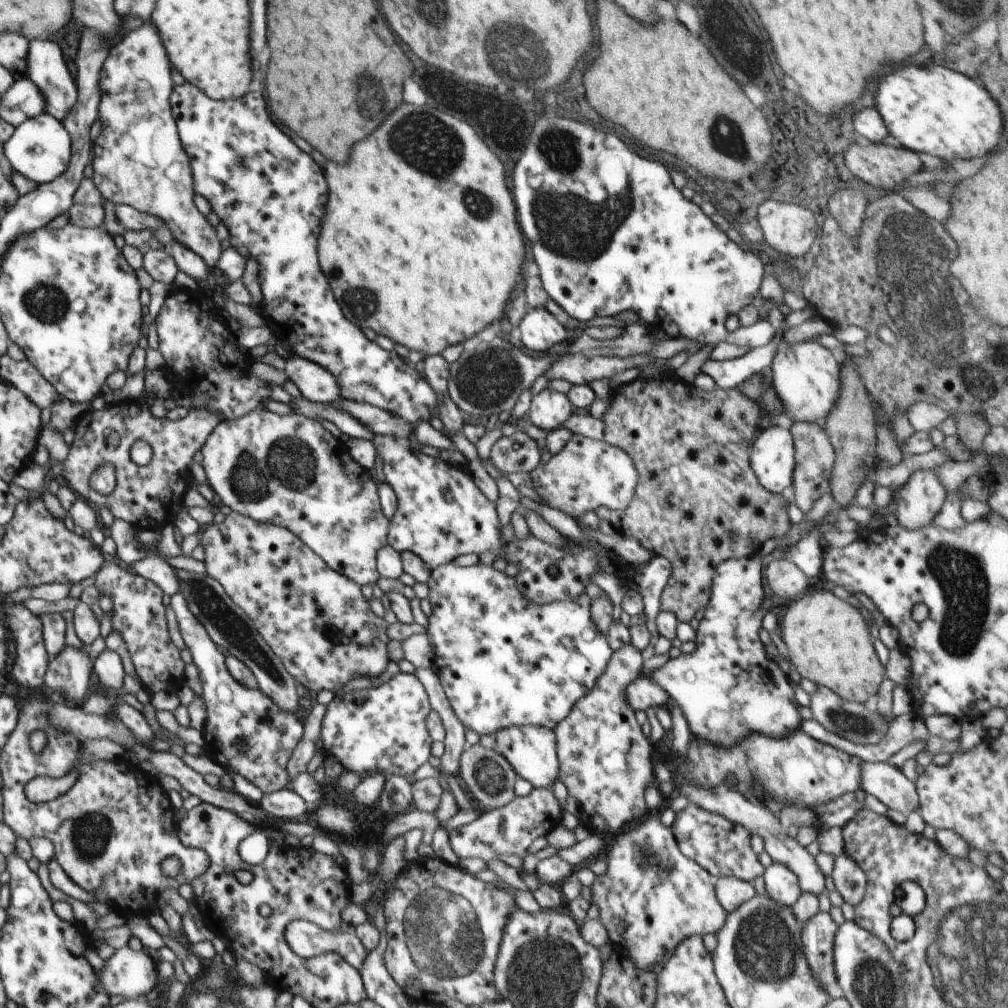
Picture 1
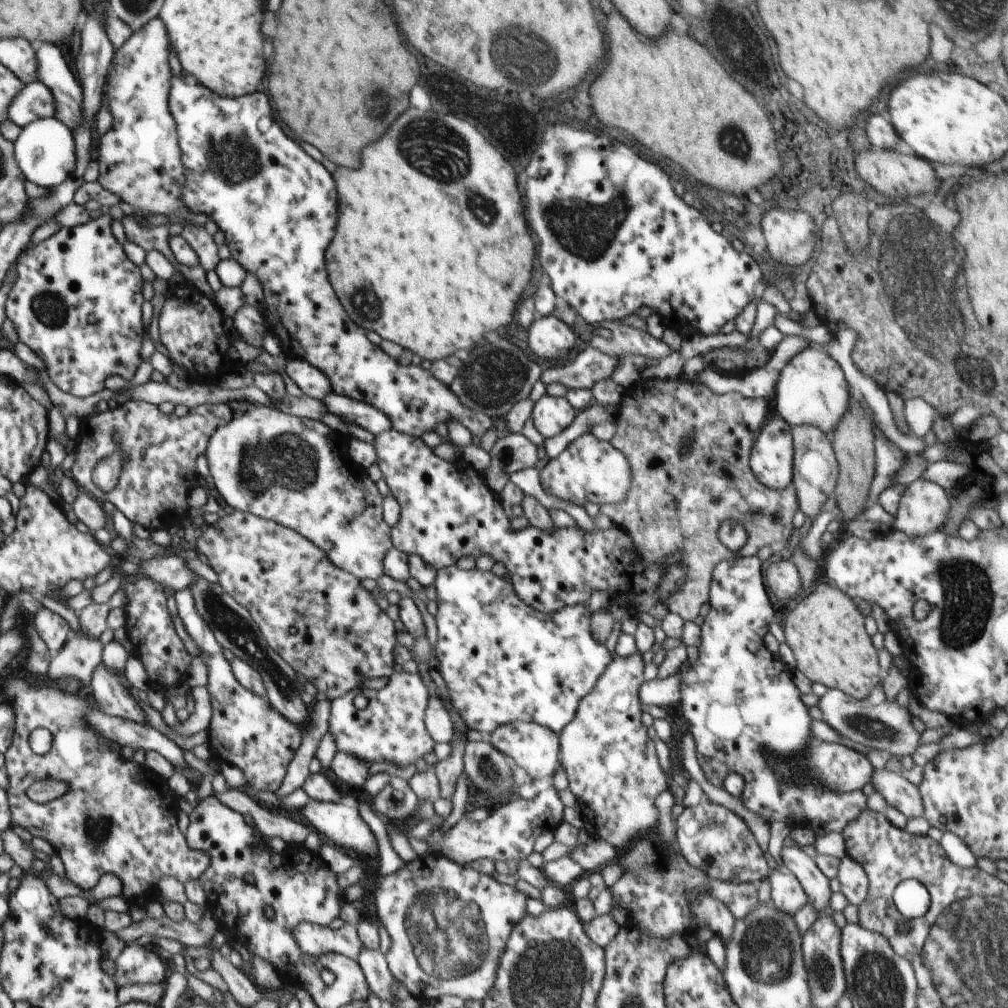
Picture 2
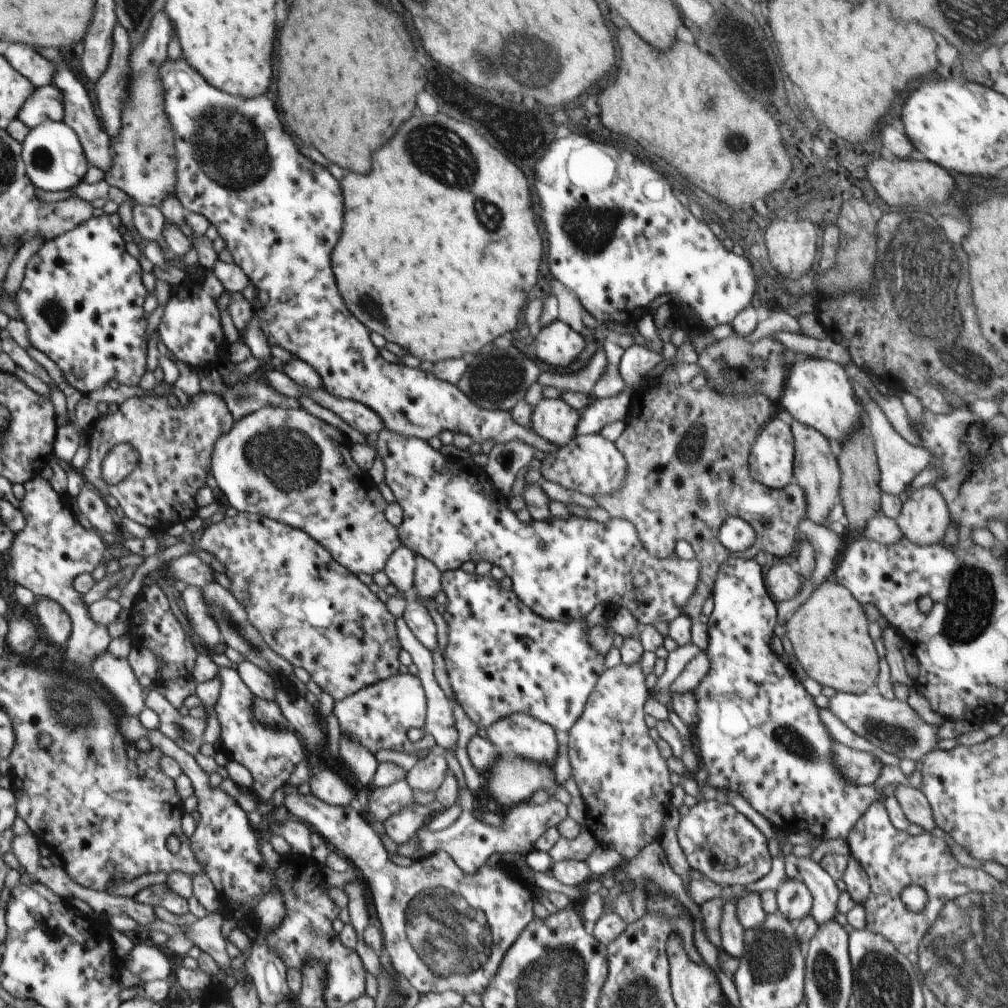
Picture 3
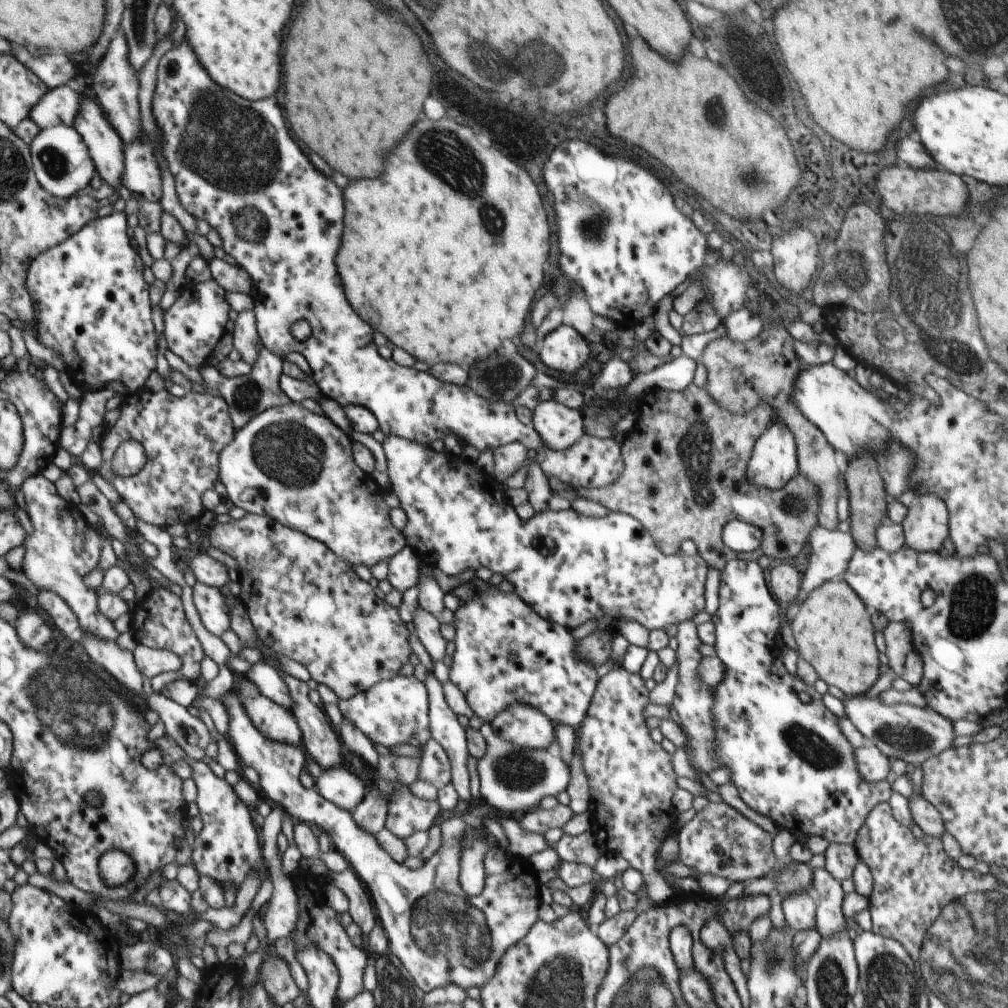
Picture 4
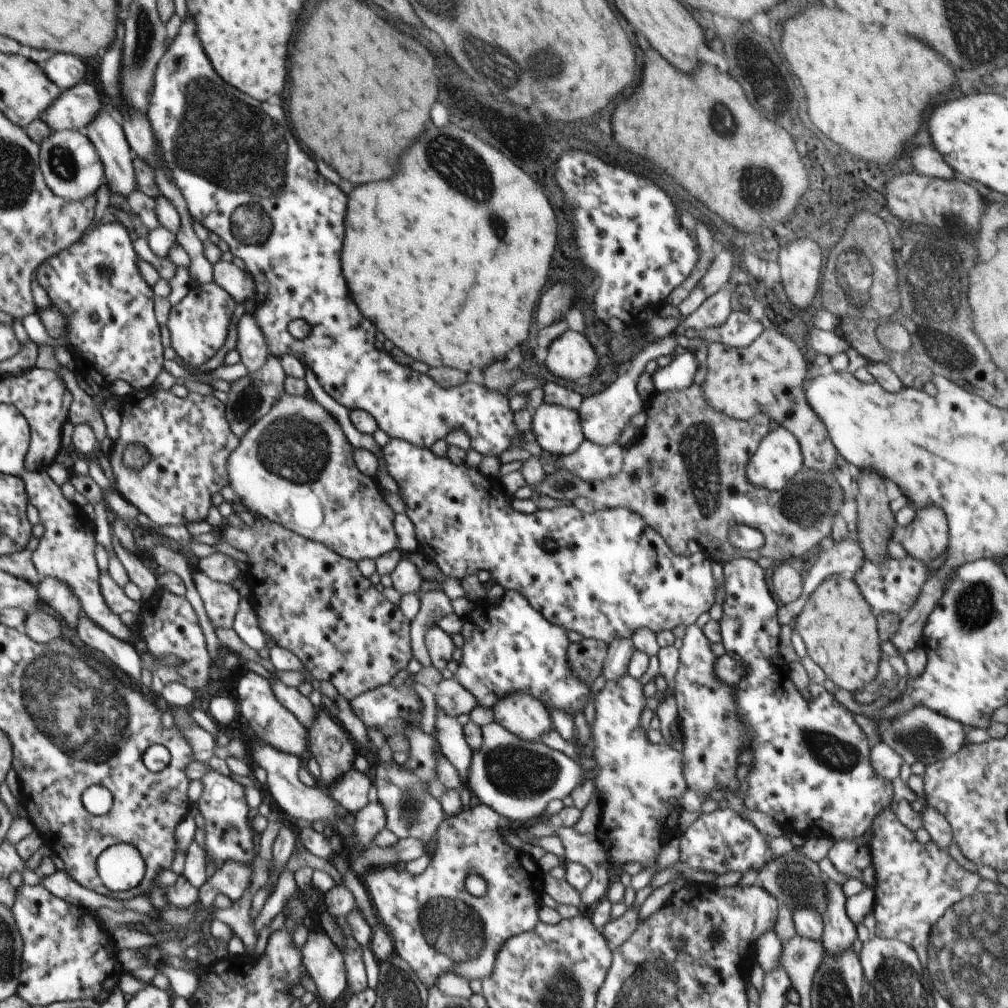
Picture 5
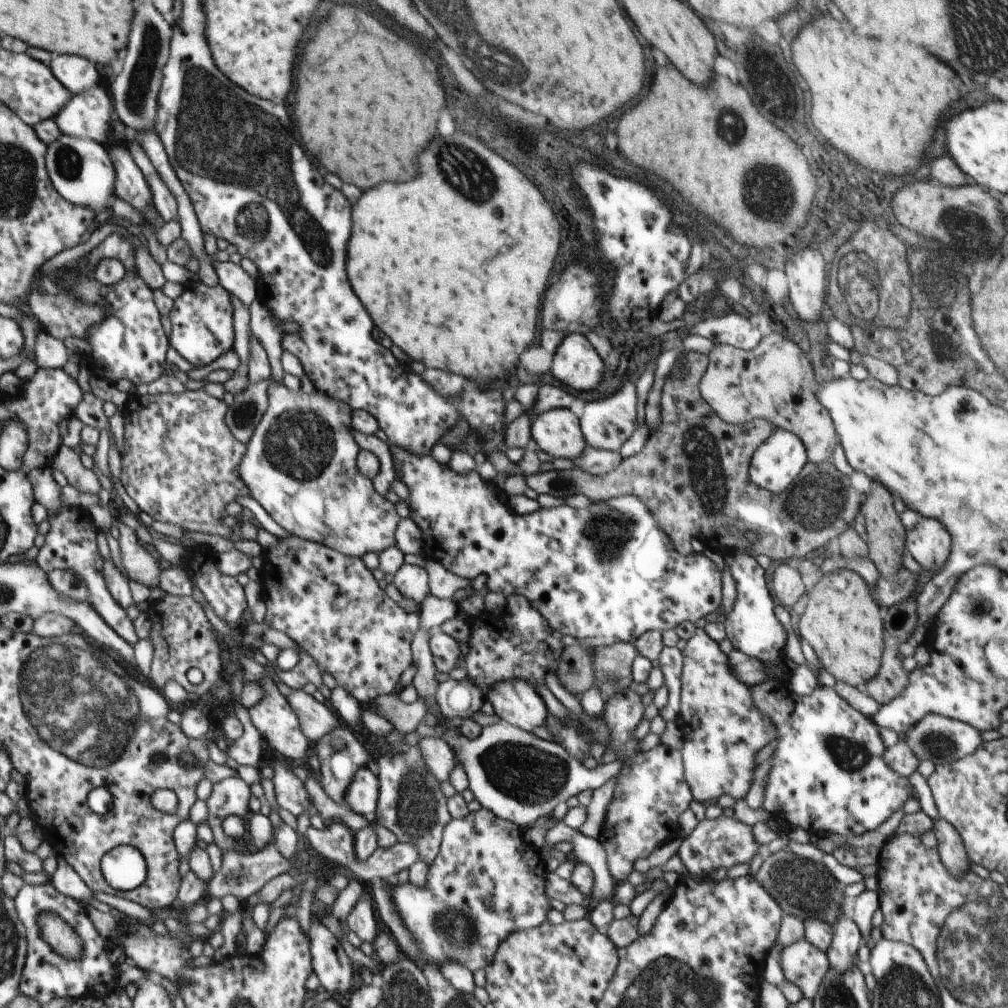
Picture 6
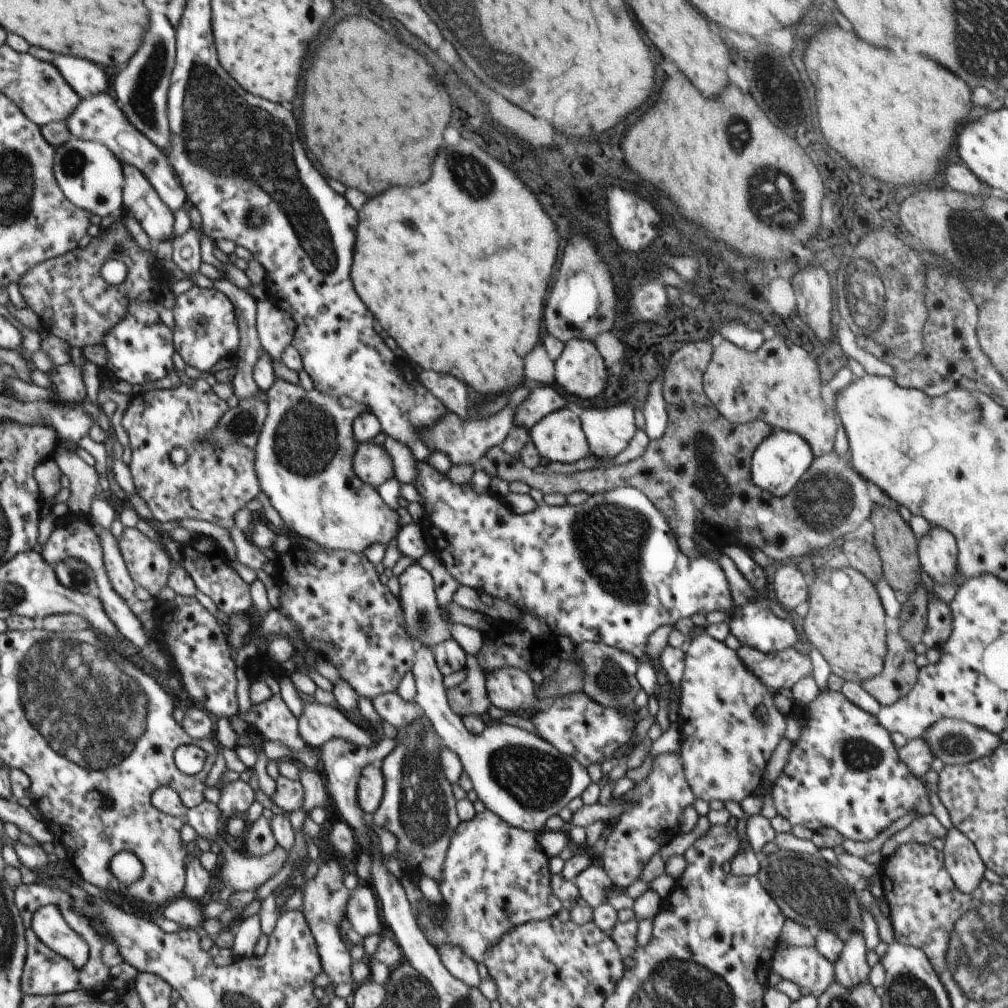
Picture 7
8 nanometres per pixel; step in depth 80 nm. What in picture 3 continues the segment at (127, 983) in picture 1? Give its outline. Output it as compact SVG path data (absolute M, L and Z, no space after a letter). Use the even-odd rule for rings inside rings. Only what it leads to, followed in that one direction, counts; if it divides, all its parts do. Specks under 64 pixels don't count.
M146 940L134 945L126 958L127 964L124 965L124 968L129 969L136 976L140 976L146 983L173 978L170 960L166 954L162 953L160 947Z

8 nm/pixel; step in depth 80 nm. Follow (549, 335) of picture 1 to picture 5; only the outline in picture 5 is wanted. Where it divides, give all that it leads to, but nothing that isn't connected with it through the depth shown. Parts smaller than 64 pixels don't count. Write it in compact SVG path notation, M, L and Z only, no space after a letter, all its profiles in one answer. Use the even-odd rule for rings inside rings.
M568 329L561 334L548 348L548 355L545 364L558 378L564 378L568 382L579 382L580 378L588 378L596 372L599 366L598 356L594 351L594 347L583 334Z

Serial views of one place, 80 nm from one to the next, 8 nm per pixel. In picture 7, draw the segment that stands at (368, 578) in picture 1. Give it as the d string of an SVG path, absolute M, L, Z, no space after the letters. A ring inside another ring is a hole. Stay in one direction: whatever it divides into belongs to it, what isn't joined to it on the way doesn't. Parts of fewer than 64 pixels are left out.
M257 300L257 333L274 362L281 362L283 350L293 341L296 327L291 314L270 301ZM276 378L267 390L266 400L267 417L254 448L260 495L268 497L290 528L325 549L360 554L371 544L388 544L399 532L398 514L382 500L377 488L363 483L353 469L353 456L359 445L353 435L353 422L362 413L372 413L370 407L349 396L339 398L315 388L305 390L300 383L290 383L280 378Z

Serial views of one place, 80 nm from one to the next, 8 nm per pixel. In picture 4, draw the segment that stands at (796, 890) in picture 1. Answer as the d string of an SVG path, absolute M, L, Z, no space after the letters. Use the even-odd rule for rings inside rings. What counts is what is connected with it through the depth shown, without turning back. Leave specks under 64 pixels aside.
M806 892L784 897L782 908L787 926L794 932L817 928L817 903L814 895Z

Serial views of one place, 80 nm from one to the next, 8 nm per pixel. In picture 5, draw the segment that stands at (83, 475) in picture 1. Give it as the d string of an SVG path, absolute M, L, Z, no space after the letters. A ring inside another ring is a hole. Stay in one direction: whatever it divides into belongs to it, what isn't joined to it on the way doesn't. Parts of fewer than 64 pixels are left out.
M170 390L127 391L120 402L120 436L111 449L110 464L116 479L117 492L130 504L146 514L157 525L174 526L206 519L213 506L212 495L220 493L231 482L227 471L230 453L238 448L240 439L232 432L225 415L226 405L214 395L189 392L181 398ZM130 444L142 445L149 454L149 460L142 468L133 469L123 461L123 452Z

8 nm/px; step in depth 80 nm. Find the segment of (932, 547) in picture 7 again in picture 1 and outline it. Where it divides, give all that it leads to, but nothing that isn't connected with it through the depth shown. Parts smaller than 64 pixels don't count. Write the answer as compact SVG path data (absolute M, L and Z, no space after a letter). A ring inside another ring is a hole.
M917 470L899 488L894 515L908 530L929 526L945 503L946 494L934 470Z

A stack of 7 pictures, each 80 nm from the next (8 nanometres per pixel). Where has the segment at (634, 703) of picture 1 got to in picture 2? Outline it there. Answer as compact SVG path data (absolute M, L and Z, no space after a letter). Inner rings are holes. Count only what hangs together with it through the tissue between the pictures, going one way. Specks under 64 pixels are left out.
M674 674L669 678L655 678L650 682L642 682L638 690L638 700L643 711L649 711L651 706L661 707L677 705L679 703L680 674Z

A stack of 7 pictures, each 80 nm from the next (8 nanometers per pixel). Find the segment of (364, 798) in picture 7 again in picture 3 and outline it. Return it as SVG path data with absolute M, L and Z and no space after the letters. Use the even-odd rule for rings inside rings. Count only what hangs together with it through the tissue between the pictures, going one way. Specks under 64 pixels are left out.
M330 768L312 775L308 782L311 784L312 794L331 805L347 807L358 794L356 787Z

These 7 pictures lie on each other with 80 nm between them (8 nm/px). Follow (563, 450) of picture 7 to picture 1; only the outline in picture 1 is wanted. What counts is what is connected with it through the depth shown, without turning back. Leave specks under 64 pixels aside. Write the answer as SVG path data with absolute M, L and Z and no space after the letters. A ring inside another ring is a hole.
M550 388L532 396L530 402L530 422L538 429L555 431L575 412L566 394Z

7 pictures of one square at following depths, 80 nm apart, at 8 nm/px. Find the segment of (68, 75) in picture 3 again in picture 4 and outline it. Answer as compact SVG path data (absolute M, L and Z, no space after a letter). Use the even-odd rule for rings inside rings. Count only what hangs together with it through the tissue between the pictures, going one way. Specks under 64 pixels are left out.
M83 95L73 127L84 139L94 161L97 174L112 188L123 186L125 142L108 123L105 112L93 100Z

